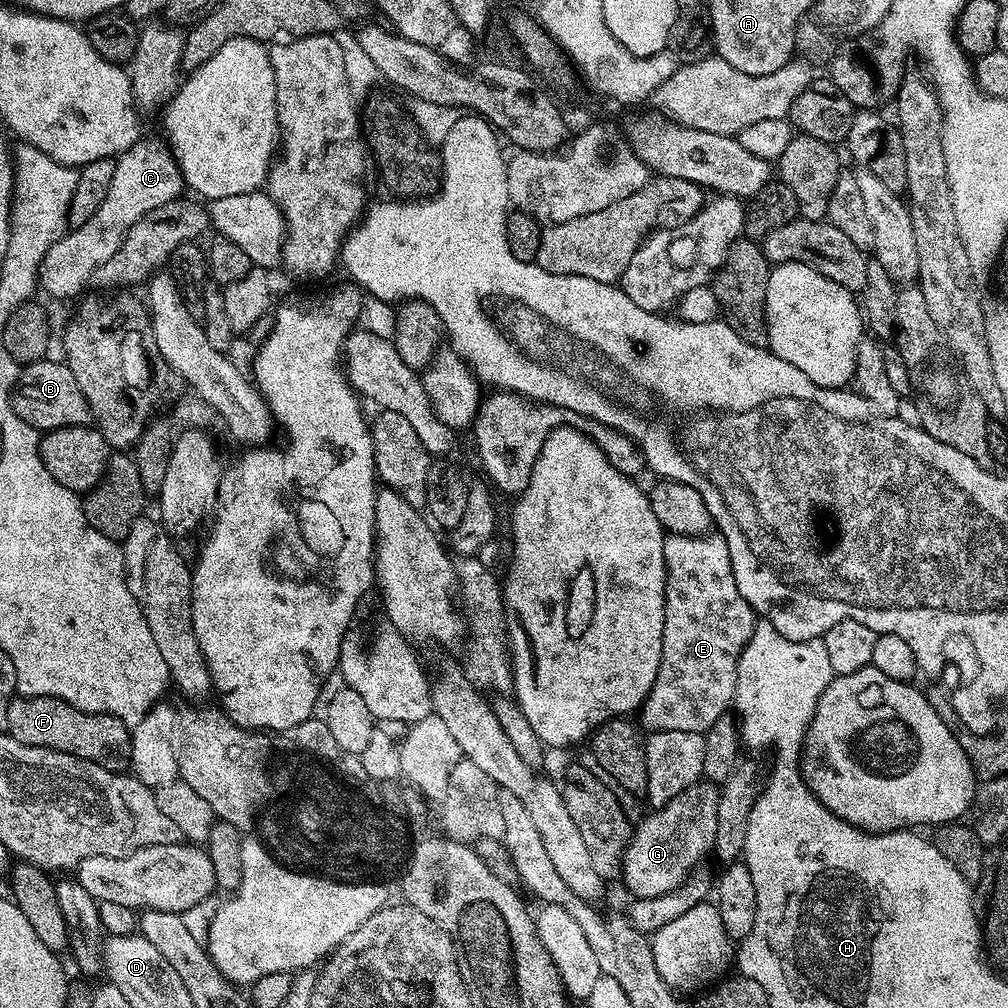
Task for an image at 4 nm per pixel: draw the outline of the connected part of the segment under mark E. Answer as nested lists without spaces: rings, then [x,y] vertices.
[[[665,535],[666,554],[666,606],[664,607],[664,653],[650,694],[638,709],[639,723],[648,727],[649,733],[662,730],[686,730],[707,733],[720,720],[736,694],[736,662],[746,641],[752,637],[758,623],[756,611],[742,598],[734,582],[730,550],[723,536]]]

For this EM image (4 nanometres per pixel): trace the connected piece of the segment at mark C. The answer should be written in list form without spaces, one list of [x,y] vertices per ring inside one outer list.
[[[137,142],[133,148],[115,157],[114,179],[102,206],[98,206],[98,210],[94,210],[92,217],[82,222],[82,226],[65,231],[63,238],[46,250],[46,258],[42,258],[38,273],[39,287],[46,295],[56,300],[79,297],[87,282],[89,284],[93,279],[96,268],[122,246],[130,226],[150,214],[150,210],[177,199],[183,193],[180,191],[185,191],[184,178],[171,151],[165,145],[163,148],[160,144],[144,143]]]

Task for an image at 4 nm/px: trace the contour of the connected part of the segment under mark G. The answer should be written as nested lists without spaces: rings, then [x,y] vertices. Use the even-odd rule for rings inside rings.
[[[697,782],[682,790],[666,806],[649,811],[649,816],[635,825],[624,850],[622,881],[633,897],[645,900],[679,888],[693,871],[701,867],[704,855],[713,851],[718,830],[718,800],[721,789],[712,782]]]

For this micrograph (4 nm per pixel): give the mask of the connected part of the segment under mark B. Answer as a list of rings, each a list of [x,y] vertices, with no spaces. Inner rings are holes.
[[[45,358],[21,367],[20,378],[11,391],[12,408],[18,418],[22,418],[22,422],[37,430],[87,425],[92,420],[92,411],[86,402],[86,394],[82,394],[74,374],[70,374],[68,365],[59,359],[52,359]]]

